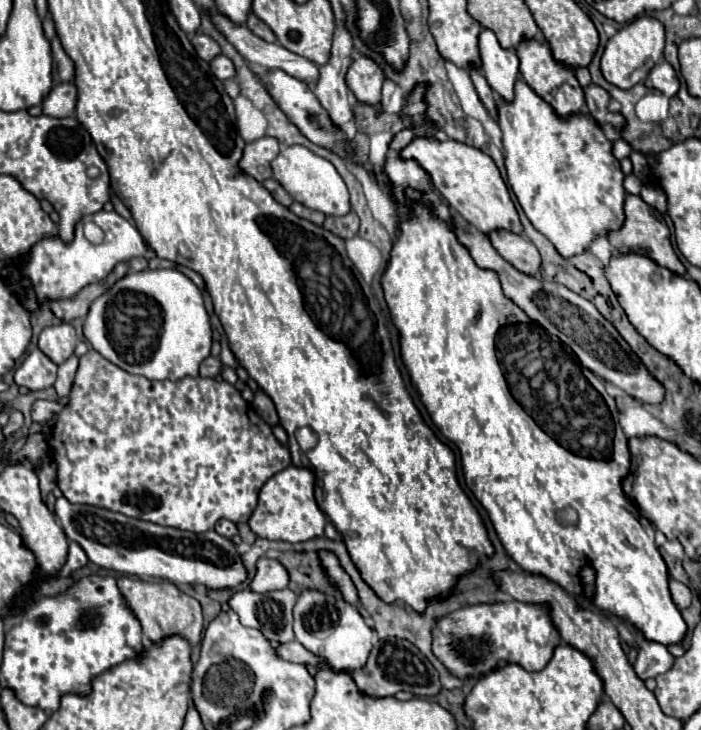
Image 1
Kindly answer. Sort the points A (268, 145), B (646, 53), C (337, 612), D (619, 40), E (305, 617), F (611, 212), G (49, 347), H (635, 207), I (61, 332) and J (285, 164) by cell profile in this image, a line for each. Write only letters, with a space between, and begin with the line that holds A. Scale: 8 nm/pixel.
A
B D
C E
F
G I
H
J

